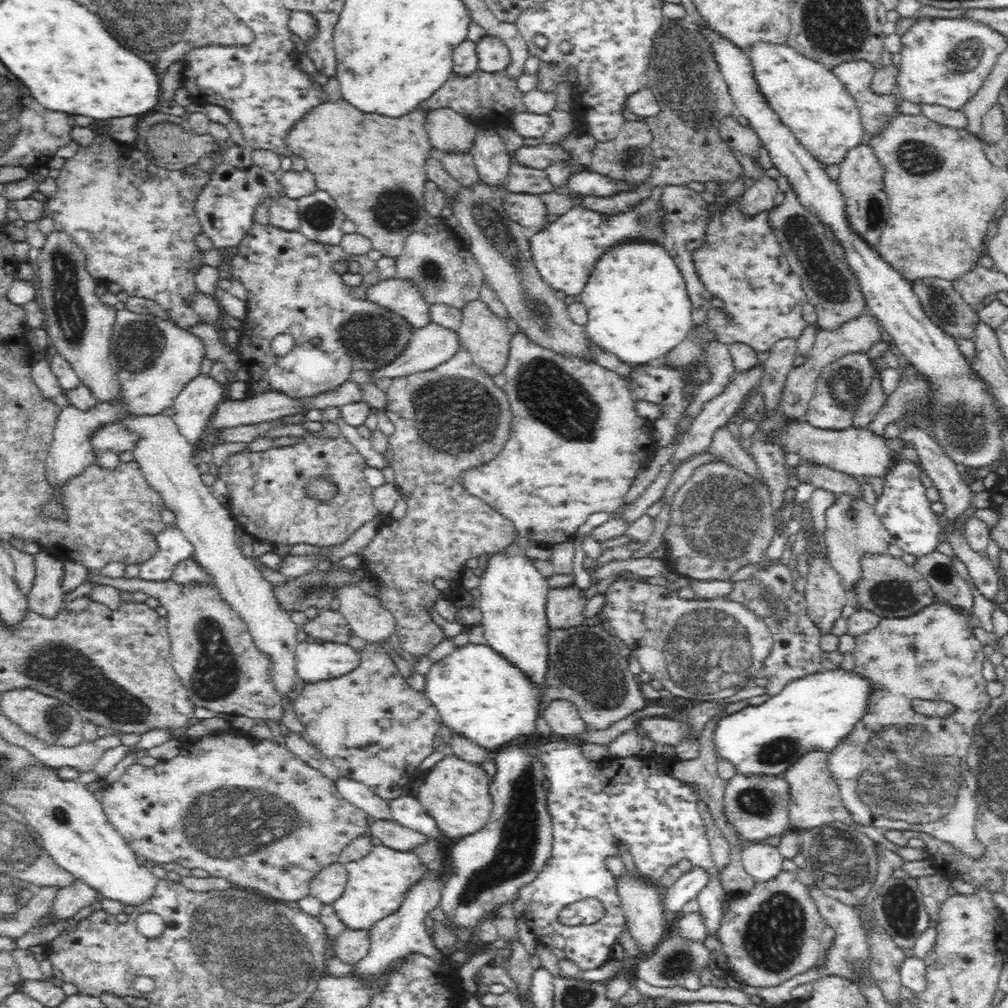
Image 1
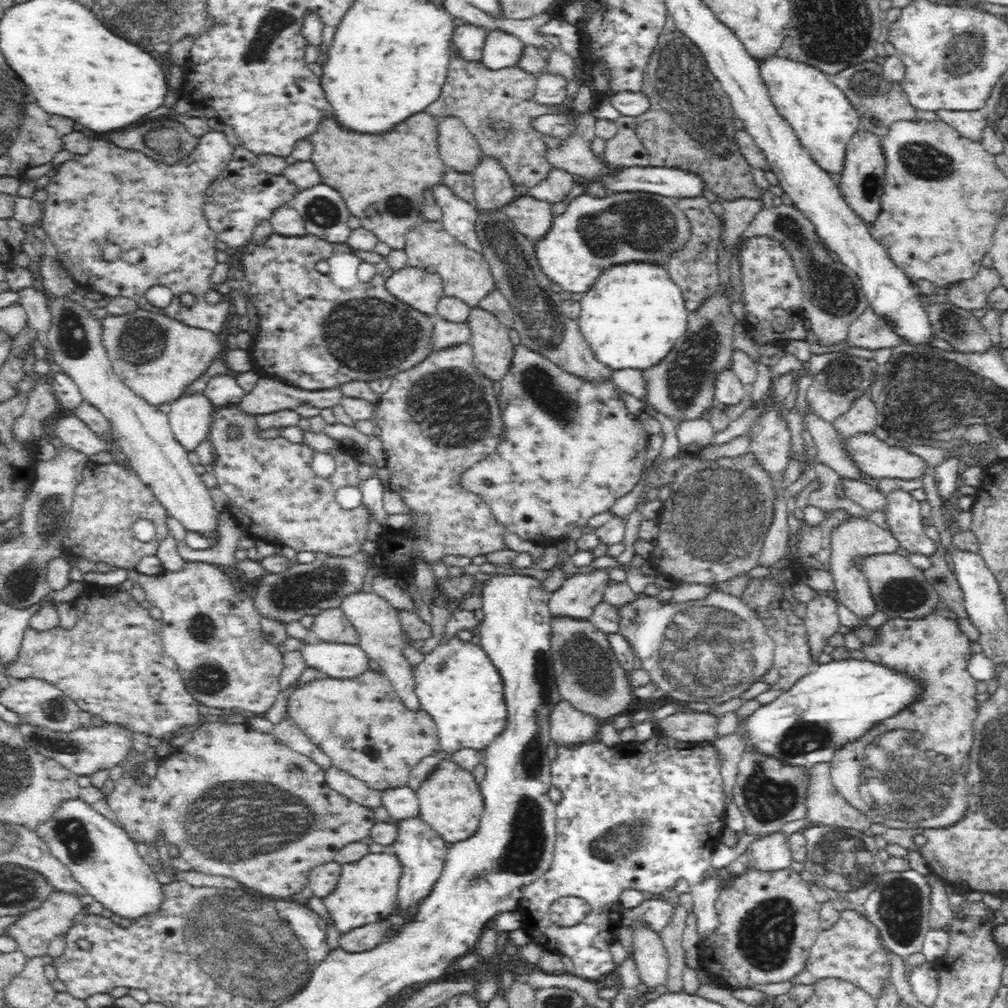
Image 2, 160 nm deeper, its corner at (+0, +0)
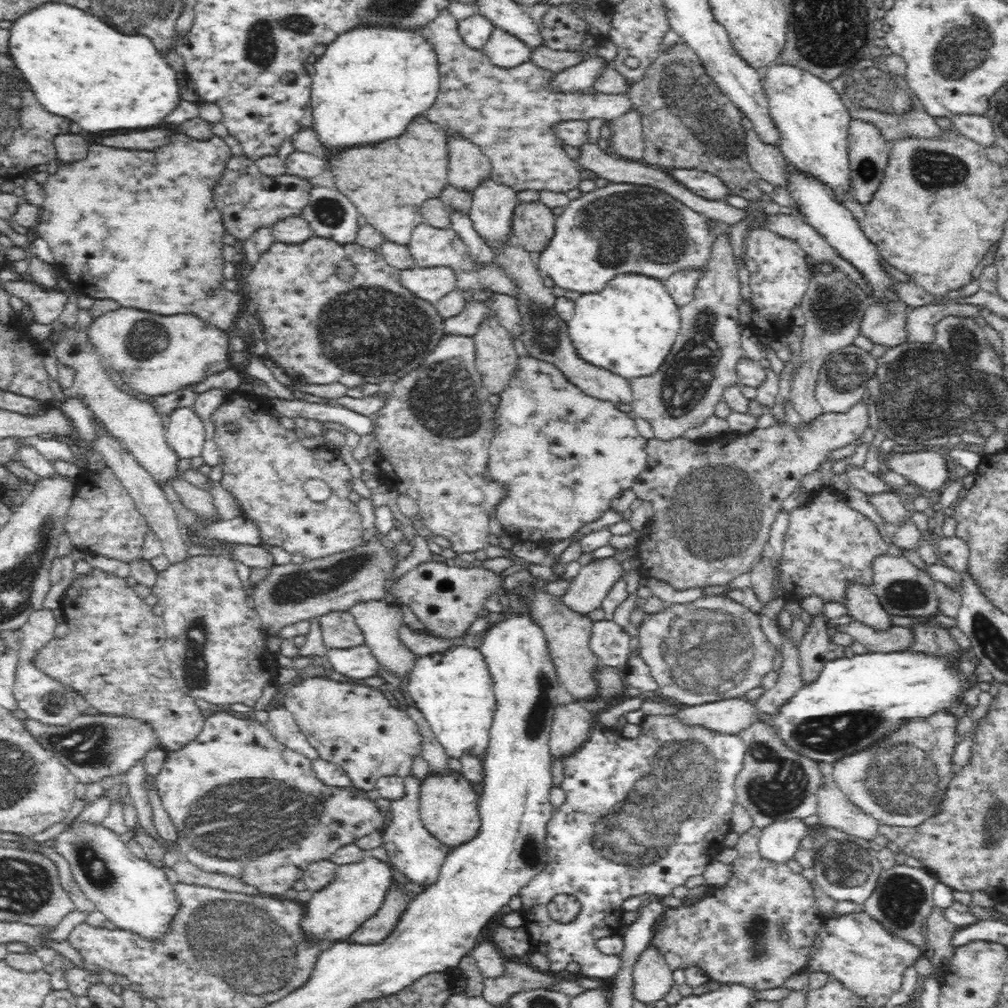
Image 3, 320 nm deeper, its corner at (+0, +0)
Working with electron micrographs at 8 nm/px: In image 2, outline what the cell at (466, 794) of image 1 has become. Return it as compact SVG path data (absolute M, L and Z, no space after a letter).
M442 759L416 791L421 819L448 844L470 838L484 816L484 796L474 774L452 759Z

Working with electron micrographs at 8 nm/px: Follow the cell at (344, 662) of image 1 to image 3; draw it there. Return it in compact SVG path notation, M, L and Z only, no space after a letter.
M365 645L346 649L328 648L325 656L328 658L332 670L346 678L362 681L363 678L380 676L384 682L392 684L395 688L400 686L401 680L383 672L379 668L378 661Z

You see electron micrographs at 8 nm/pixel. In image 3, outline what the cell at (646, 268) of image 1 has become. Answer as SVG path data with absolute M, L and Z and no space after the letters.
M618 273L598 292L575 300L575 316L567 321L568 331L582 359L631 380L656 372L674 350L681 327L679 308L658 277Z

